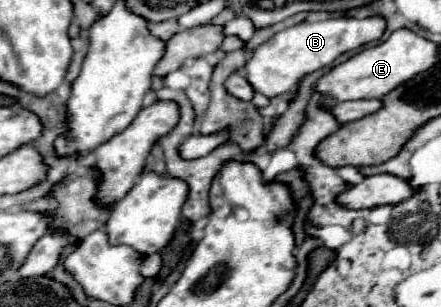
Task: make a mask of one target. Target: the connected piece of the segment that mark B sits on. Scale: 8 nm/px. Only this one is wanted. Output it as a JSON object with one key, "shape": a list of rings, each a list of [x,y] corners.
{"shape":[[[341,16],[335,20],[321,20],[321,22],[301,22],[283,32],[277,32],[265,44],[261,44],[253,58],[247,62],[247,80],[253,88],[269,98],[285,94],[293,90],[307,74],[329,68],[335,58],[345,52],[353,52],[369,42],[375,42],[383,36],[387,22],[383,16],[369,16],[369,18],[355,18],[355,16]]]}

